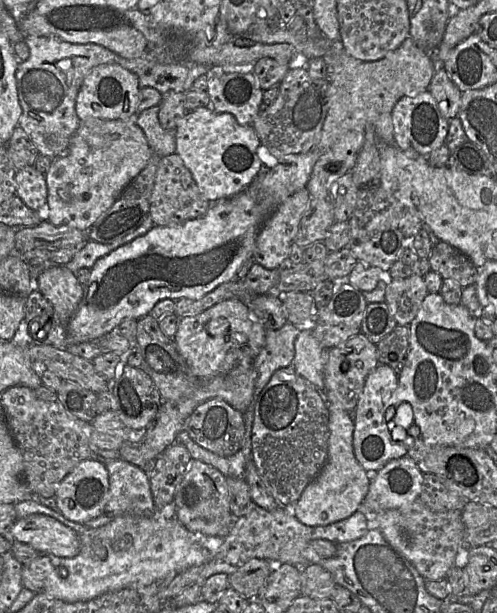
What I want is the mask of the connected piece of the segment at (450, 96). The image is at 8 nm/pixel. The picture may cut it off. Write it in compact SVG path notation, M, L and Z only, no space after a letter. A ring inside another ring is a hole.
M444 68L434 71L427 91L433 96L441 115L445 118L447 131L443 142L445 144L449 128L448 119L458 117L460 111L461 91L450 80Z

